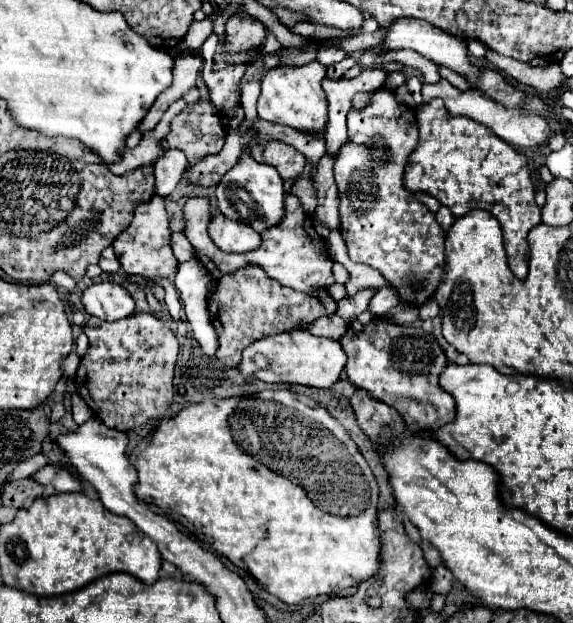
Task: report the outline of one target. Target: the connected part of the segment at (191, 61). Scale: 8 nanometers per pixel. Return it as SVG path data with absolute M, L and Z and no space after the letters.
M184 50L180 54L180 58L176 58L174 62L174 82L168 90L164 90L160 94L160 98L156 98L156 102L150 108L150 114L144 116L140 130L150 130L158 124L158 120L162 118L162 114L168 110L168 106L180 98L184 98L184 94L192 88L196 88L196 80L198 80L198 72L202 68L202 58L196 50Z

